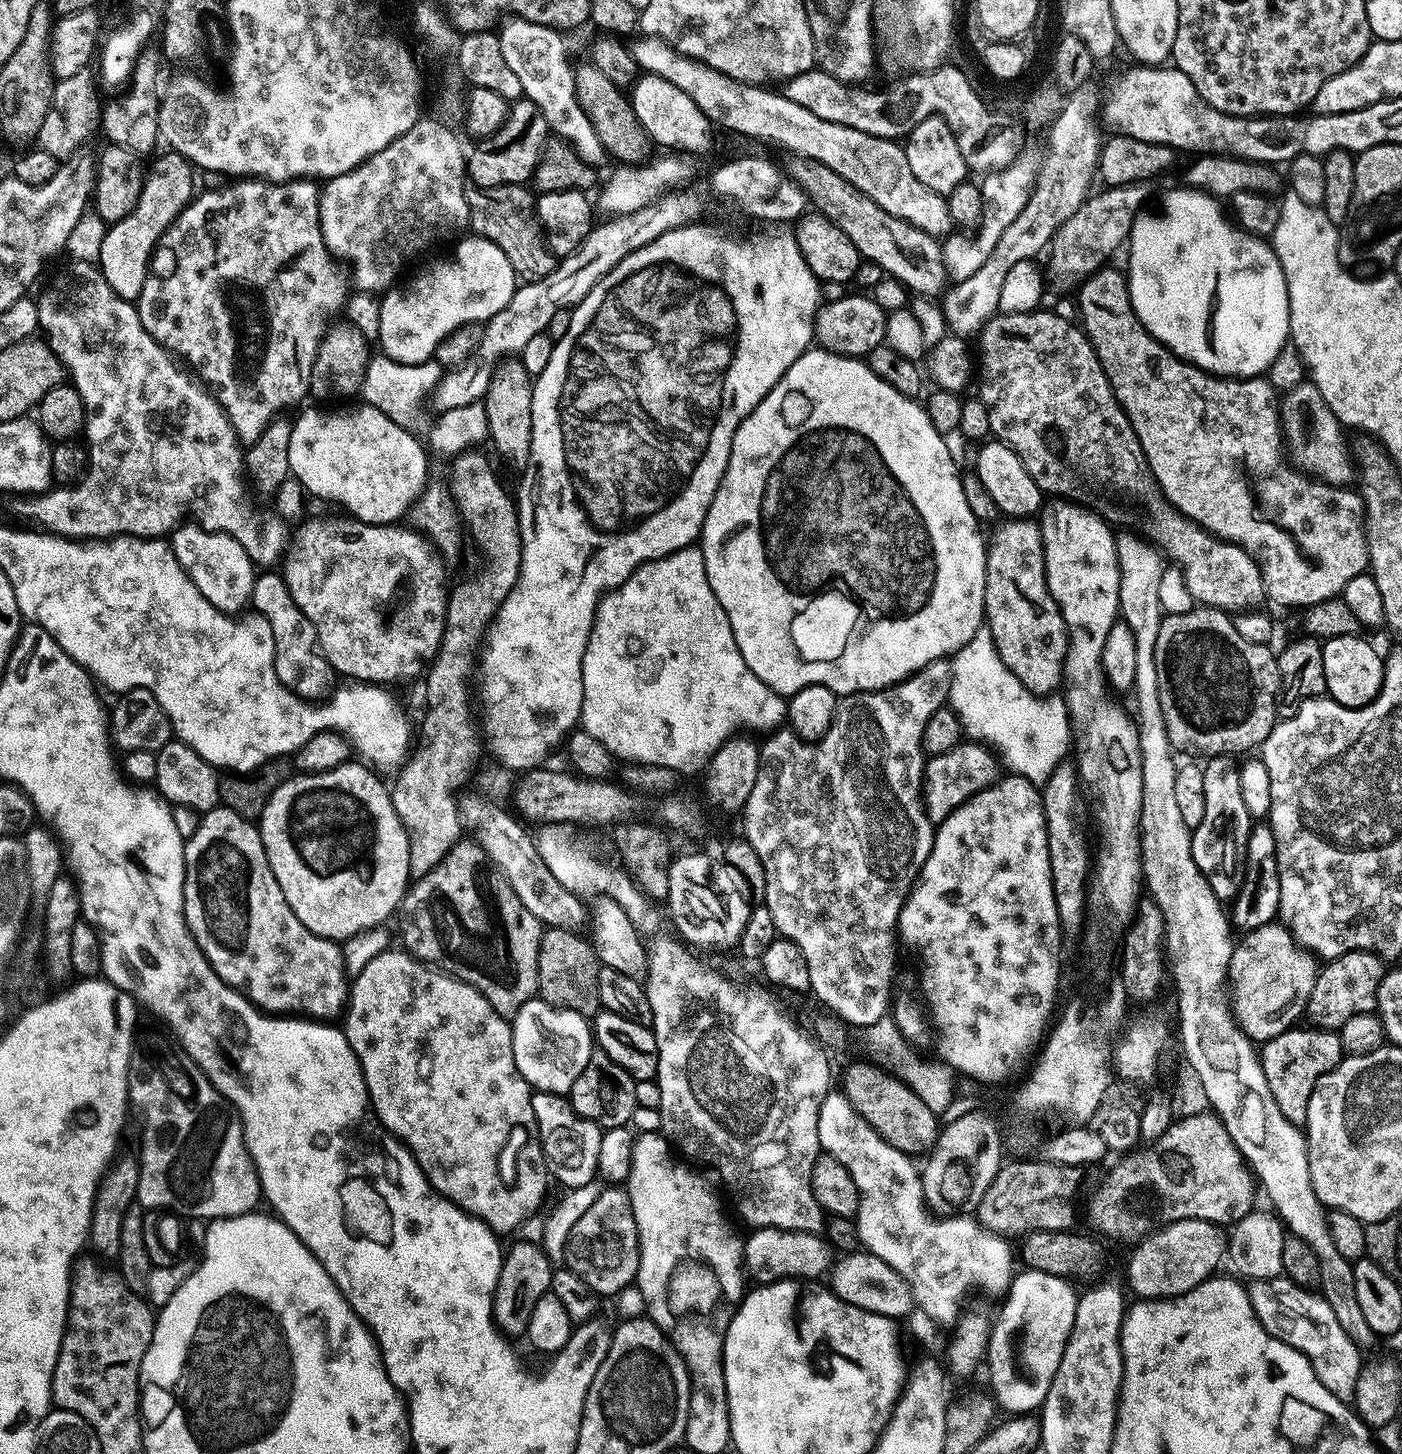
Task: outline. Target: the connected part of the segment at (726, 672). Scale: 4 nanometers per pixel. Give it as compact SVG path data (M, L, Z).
M689 546L678 550L669 556L651 560L635 568L616 588L605 591L596 608L596 621L592 624L590 638L586 646L586 654L582 662L582 710L580 711L580 724L583 731L589 732L598 742L606 746L606 750L624 762L634 764L649 764L650 766L666 766L670 770L681 774L707 769L710 758L727 740L740 733L756 734L752 732L771 733L779 729L786 720L786 700L779 696L750 666L746 666L746 658L738 650L738 642L734 642L734 630L730 626L730 618L726 618L726 610L722 610L722 602L710 590L710 582L706 578L704 555L699 546Z

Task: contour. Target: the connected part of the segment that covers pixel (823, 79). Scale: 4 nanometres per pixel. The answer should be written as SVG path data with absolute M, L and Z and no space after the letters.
M813 70L797 76L787 77L782 91L790 102L798 102L798 106L810 110L810 114L818 114L818 118L860 130L874 137L893 140L901 139L899 132L892 132L892 112L900 112L900 104L896 104L896 96L892 96L892 87L881 88L880 91L866 90L864 86L845 84L828 72Z

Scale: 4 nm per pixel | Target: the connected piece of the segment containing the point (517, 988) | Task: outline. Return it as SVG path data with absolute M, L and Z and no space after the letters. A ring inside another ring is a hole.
M471 838L461 839L426 875L417 879L405 892L398 909L400 928L404 931L403 947L417 960L474 986L494 1006L498 1015L515 1016L527 1000L538 992L538 946L542 925L514 894L510 882L492 863L486 850Z

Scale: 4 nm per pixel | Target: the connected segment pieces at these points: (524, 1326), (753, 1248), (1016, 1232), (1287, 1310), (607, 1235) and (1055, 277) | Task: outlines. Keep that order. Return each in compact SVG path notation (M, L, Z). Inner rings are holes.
M520 1240L512 1249L507 1249L492 1299L492 1321L505 1337L523 1337L527 1333L530 1314L538 1298L542 1298L542 1294L551 1289L553 1271L553 1261L548 1259L539 1243Z
M781 1228L755 1229L744 1242L744 1266L757 1285L773 1284L779 1280L815 1281L827 1273L832 1264L831 1247L823 1235L815 1232L795 1232Z
M1016 1158L1012 1161L1013 1164L1008 1164L1008 1162L1001 1163L998 1174L994 1178L994 1182L990 1182L990 1186L986 1190L986 1194L982 1198L982 1202L976 1208L975 1215L978 1217L978 1222L983 1228L988 1228L991 1232L995 1232L996 1235L1005 1238L1013 1238L1012 1236L1017 1236L1017 1238L1023 1238L1030 1232L1063 1232L1065 1230L1071 1229L1073 1227L1072 1219L1075 1218L1076 1212L1072 1209L1072 1199L1076 1196L1076 1183L1080 1180L1081 1169L1076 1166L1069 1166L1066 1164L1055 1164L1053 1160L1047 1158L1041 1158L1041 1160L1028 1160L1030 1158Z
M1281 1274L1269 1280L1253 1280L1247 1285L1246 1299L1254 1306L1258 1322L1274 1338L1286 1342L1298 1350L1312 1364L1318 1382L1346 1405L1352 1404L1354 1390L1358 1386L1358 1374L1362 1367L1361 1349L1338 1326L1334 1310L1315 1291L1298 1287L1293 1280Z
M608 1186L570 1230L564 1247L563 1267L568 1268L597 1297L615 1298L622 1289L635 1281L640 1265L640 1239L634 1222L634 1210L630 1206L627 1191L620 1186Z
M1141 182L1138 184L1117 184L1115 186L1105 187L1105 192L1089 195L1088 199L1074 215L1066 218L1066 222L1060 226L1051 238L1051 243L1046 249L1046 257L1048 256L1048 268L1046 264L1047 279L1052 282L1056 288L1068 292L1082 284L1089 276L1093 276L1095 272L1100 271L1109 263L1108 260L1116 251L1125 247L1128 236L1132 232L1132 221L1136 219L1138 213L1145 207L1144 199L1148 196L1149 185Z

